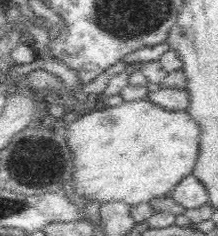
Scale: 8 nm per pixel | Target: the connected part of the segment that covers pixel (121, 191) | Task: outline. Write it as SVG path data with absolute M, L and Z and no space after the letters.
M149 96L119 105L96 110L88 108L86 114L69 124L65 131L68 143L75 155L73 187L86 200L121 199L128 205L146 203L152 197L170 195L171 191L193 173L200 149L201 123L193 118L187 108L172 111L154 103Z

